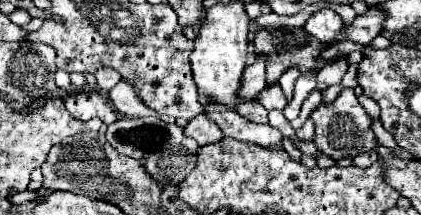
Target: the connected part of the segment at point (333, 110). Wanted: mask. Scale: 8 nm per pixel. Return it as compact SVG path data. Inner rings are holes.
M346 87L342 93L336 97L332 103L320 103L318 109L310 113L310 119L316 125L316 137L314 143L320 149L320 153L332 157L332 159L342 159L342 157L356 157L362 151L372 151L378 147L378 139L372 131L372 121L370 115L360 107L358 97L354 97L354 89Z

